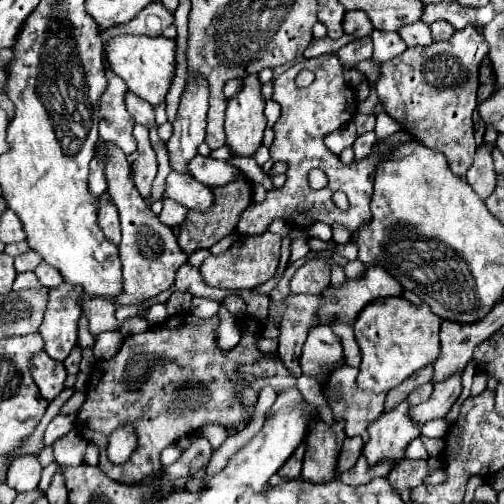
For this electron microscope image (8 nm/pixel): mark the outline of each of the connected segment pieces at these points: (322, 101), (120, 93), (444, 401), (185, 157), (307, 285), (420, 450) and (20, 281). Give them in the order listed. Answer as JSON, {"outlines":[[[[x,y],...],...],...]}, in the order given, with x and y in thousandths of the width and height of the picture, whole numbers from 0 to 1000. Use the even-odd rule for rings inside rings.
{"outlines":[[[[647,105],[619,117],[599,117],[583,133],[563,141],[556,153],[544,157],[540,200],[556,204],[560,228],[544,248],[544,284],[536,288],[536,312],[540,319],[563,319],[571,327],[571,355],[563,371],[542,373],[528,387],[524,403],[496,407],[480,423],[468,454],[484,466],[512,466],[532,454],[536,438],[563,435],[571,442],[583,442],[587,450],[611,450],[623,438],[647,438],[651,446],[679,442],[694,458],[702,458],[710,454],[710,446],[718,446],[718,438],[734,438],[730,403],[738,391],[738,355],[750,308],[734,308],[734,315],[718,315],[714,323],[679,327],[671,308],[663,308],[643,288],[643,272],[667,260],[675,248],[690,244],[698,236],[698,224],[706,220],[706,181],[683,161],[683,133],[667,117],[667,109]],[[599,137],[615,137],[627,149],[623,165],[607,177],[591,177],[583,169],[583,153]],[[619,335],[639,335],[651,347],[651,367],[639,379],[619,379],[611,367],[611,343]],[[663,379],[687,383],[694,399],[690,419],[675,419],[659,403]]],[[[210,141],[214,149],[214,177],[198,196],[198,276],[226,284],[238,292],[250,308],[270,300],[270,280],[262,272],[266,236],[250,220],[246,208],[246,185],[250,165],[238,153],[226,153],[226,145]]],[[[921,732],[885,748],[873,760],[865,760],[861,780],[853,784],[853,792],[813,812],[817,831],[829,843],[841,843],[853,831],[881,827],[889,819],[889,812],[901,804],[901,796],[909,792],[909,784],[917,780],[917,744],[921,744]]],[[[377,153],[369,185],[357,196],[349,240],[341,244],[345,264],[329,284],[341,339],[373,343],[373,323],[393,304],[389,300],[393,288],[405,280],[409,220],[413,220],[409,165],[393,153]]],[[[611,518],[575,554],[575,581],[619,581],[635,585],[639,573],[655,565],[655,522],[651,518]]],[[[829,867],[821,875],[813,875],[810,887],[802,891],[802,911],[849,911],[849,899]]],[[[60,538],[60,542],[44,542],[44,546],[36,546],[32,550],[32,558],[28,558],[28,577],[40,577],[40,573],[67,573],[67,569],[79,569],[79,562],[75,562],[75,554],[71,554],[71,546]]]]}

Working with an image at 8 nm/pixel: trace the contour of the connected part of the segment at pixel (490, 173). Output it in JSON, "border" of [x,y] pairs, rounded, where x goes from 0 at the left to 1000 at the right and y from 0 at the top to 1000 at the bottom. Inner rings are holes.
{"border":[[[952,292],[944,300],[940,327],[925,343],[925,359],[937,367],[937,375],[956,391],[972,391],[980,371],[984,371],[984,339],[980,339],[980,319],[976,308],[968,304],[964,292]]]}

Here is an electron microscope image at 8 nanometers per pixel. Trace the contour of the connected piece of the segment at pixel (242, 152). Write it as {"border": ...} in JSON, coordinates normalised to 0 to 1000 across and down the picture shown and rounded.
{"border":[[[508,149],[484,157],[484,177],[452,200],[448,216],[448,288],[460,312],[504,312],[520,288],[520,264],[528,252],[524,196],[516,188],[516,165]]]}

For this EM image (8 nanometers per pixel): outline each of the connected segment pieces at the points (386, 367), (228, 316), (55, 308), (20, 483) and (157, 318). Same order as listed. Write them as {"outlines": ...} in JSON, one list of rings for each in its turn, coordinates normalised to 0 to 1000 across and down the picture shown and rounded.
{"outlines":[[[[762,589],[730,601],[702,637],[702,665],[714,688],[718,720],[710,740],[710,772],[766,780],[794,764],[821,736],[865,716],[873,700],[873,629],[849,605],[817,605],[802,589]]],[[[437,609],[433,629],[440,637],[437,641],[437,653],[433,653],[433,688],[440,696],[456,696],[476,677],[476,645],[472,645],[472,633],[460,621],[452,621],[444,609]]],[[[131,562],[99,577],[99,597],[87,621],[79,665],[87,669],[91,700],[103,712],[127,716],[139,692],[151,685],[151,637],[159,629],[159,593],[163,581],[155,581],[155,573],[139,573],[139,565]]],[[[36,903],[36,907],[28,907],[28,915],[16,931],[12,962],[32,970],[36,978],[67,974],[79,958],[79,938],[83,938],[83,927],[79,927],[71,903]]],[[[312,601],[298,607],[288,627],[288,635],[298,647],[310,645],[312,639],[313,643],[321,643],[331,631],[331,615],[327,605],[321,601]]]]}

